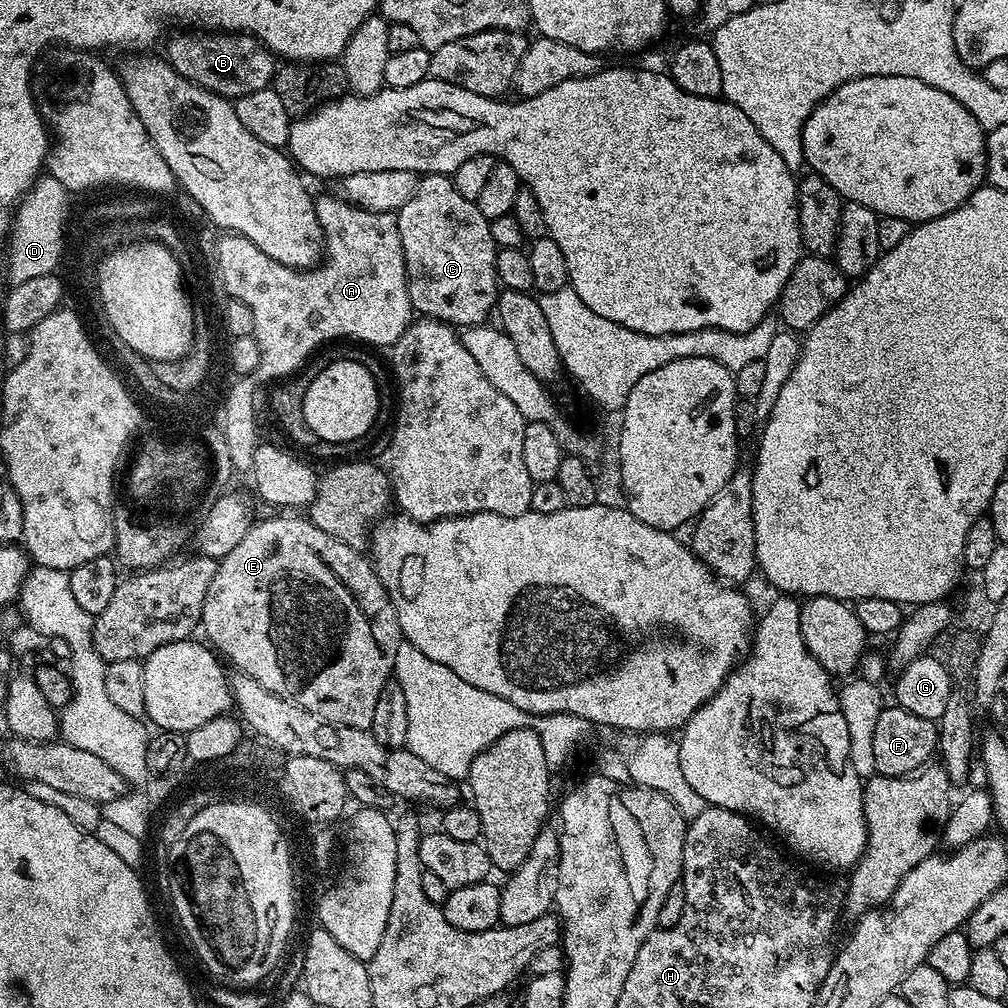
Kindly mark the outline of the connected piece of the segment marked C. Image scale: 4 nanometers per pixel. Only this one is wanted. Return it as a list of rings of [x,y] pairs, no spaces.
[[[424,174],[419,177],[418,187],[414,195],[410,198],[410,202],[406,202],[406,206],[402,206],[400,211],[395,213],[398,222],[398,234],[402,238],[402,254],[406,262],[406,274],[408,275],[408,293],[410,294],[410,302],[413,309],[421,317],[430,320],[441,320],[443,324],[451,324],[457,329],[475,328],[483,325],[484,320],[489,315],[493,315],[496,298],[498,295],[498,281],[496,279],[496,253],[498,251],[494,238],[490,234],[490,222],[482,214],[482,210],[478,210],[478,206],[474,200],[462,198],[462,194],[458,194],[458,190],[453,186],[451,179],[444,174]]]

